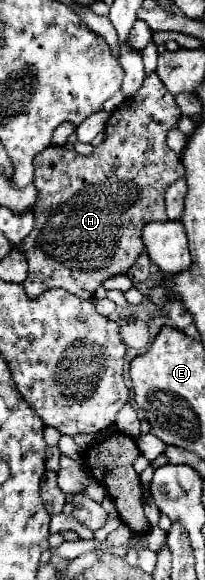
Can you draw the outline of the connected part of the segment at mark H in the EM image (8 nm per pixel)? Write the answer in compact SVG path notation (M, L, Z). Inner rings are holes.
M149 73L141 85L141 89L129 97L119 109L115 109L107 121L107 127L105 127L105 141L93 149L91 155L83 157L79 155L77 151L69 151L65 147L47 147L45 151L41 151L37 157L35 157L35 179L33 183L37 185L37 191L39 191L39 203L35 203L35 227L33 231L29 233L27 237L27 249L25 249L25 255L27 255L27 261L29 261L29 277L25 279L25 293L31 297L31 299L37 299L43 291L47 289L53 289L53 287L61 287L73 295L77 295L79 299L91 299L95 295L95 289L109 277L113 275L119 275L119 273L127 273L127 269L135 263L135 259L145 251L143 243L141 243L141 229L145 223L149 221L167 221L167 215L165 215L165 207L163 207L163 191L167 185L173 183L173 179L181 179L185 175L185 167L181 165L179 157L175 155L175 151L171 151L165 143L165 135L175 129L175 123L179 119L181 111L173 99L173 95L163 87L161 79L155 75L155 73Z

